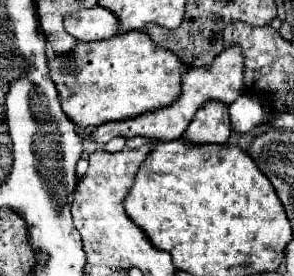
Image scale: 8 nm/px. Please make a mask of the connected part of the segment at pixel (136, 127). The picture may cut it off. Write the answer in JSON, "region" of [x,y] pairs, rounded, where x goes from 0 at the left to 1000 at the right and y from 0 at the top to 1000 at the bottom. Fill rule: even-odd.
{"region":[[[772,163],[745,207],[724,214],[724,228],[711,243],[670,243],[670,250],[643,250],[622,279],[622,330],[616,351],[561,395],[534,395],[514,409],[486,409],[473,424],[452,431],[425,431],[425,438],[378,438],[357,453],[323,460],[296,496],[310,511],[330,518],[364,518],[398,489],[418,496],[452,496],[452,489],[486,489],[507,504],[541,504],[541,511],[582,511],[582,504],[609,504],[636,453],[650,446],[663,402],[697,373],[697,366],[759,366],[759,373],[793,373],[813,344],[827,337],[827,185],[813,178],[813,163]]]}

